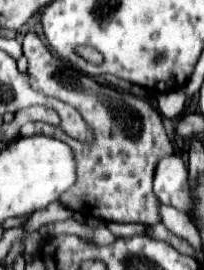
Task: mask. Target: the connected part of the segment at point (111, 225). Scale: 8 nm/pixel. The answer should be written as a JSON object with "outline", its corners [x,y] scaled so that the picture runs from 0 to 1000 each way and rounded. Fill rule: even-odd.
{"outline":[[[534,822],[525,841],[569,878],[637,878],[667,867],[706,863],[721,844],[711,830],[691,826],[578,822]]]}

